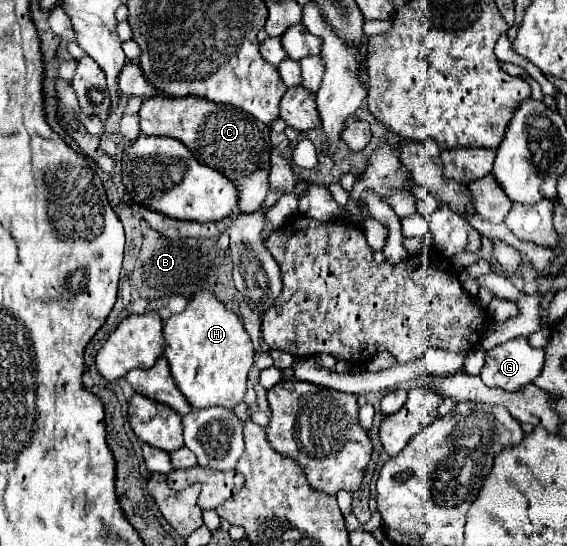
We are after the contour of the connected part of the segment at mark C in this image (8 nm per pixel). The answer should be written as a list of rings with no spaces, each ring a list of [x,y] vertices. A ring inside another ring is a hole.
[[[155,96],[145,98],[139,110],[141,130],[147,136],[171,136],[181,140],[199,162],[223,172],[227,178],[237,182],[241,190],[241,212],[251,214],[263,208],[265,196],[269,192],[269,126],[251,114],[229,106],[217,104],[197,96],[185,98],[169,98]]]

